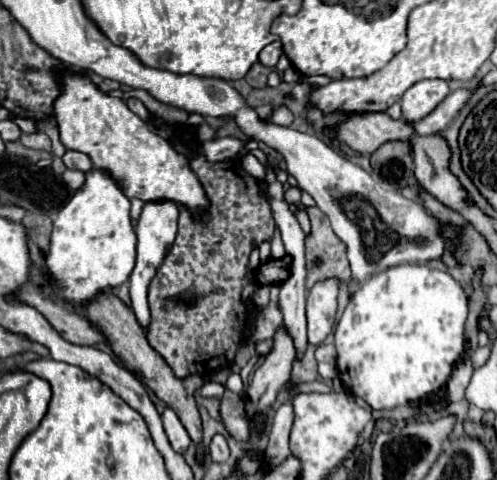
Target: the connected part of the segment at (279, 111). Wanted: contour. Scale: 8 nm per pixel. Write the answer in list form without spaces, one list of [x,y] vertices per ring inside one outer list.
[[[278,106],[278,108],[274,108],[270,120],[274,124],[280,124],[280,126],[290,126],[292,124],[292,112],[286,106]]]

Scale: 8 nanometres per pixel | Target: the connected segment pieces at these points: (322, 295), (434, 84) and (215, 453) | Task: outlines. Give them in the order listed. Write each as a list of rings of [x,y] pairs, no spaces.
[[[328,278],[318,282],[306,302],[306,316],[308,316],[308,342],[320,346],[326,336],[332,332],[334,316],[336,316],[336,298],[338,298],[340,282],[336,278]]]
[[[442,78],[420,80],[414,86],[410,86],[400,98],[400,106],[406,122],[416,122],[426,114],[430,114],[448,96],[448,92],[450,92],[448,82]]]
[[[222,436],[212,438],[212,442],[210,442],[210,456],[212,456],[212,462],[226,462],[228,460],[230,450],[228,450],[226,438],[222,438]]]

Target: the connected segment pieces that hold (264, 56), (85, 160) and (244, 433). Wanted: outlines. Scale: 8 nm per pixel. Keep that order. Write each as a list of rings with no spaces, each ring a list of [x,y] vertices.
[[[276,40],[276,42],[268,44],[268,46],[266,46],[266,48],[260,52],[258,60],[260,60],[264,66],[270,66],[270,68],[274,68],[280,56],[282,56],[282,44],[280,44],[280,40]]]
[[[66,150],[66,154],[62,156],[62,162],[66,164],[66,168],[72,168],[72,170],[80,170],[80,172],[92,170],[90,158],[82,152],[76,152],[76,150]]]
[[[226,390],[220,398],[220,416],[230,436],[234,436],[238,442],[248,442],[248,420],[244,418],[244,408],[240,408],[240,404],[242,396]]]

